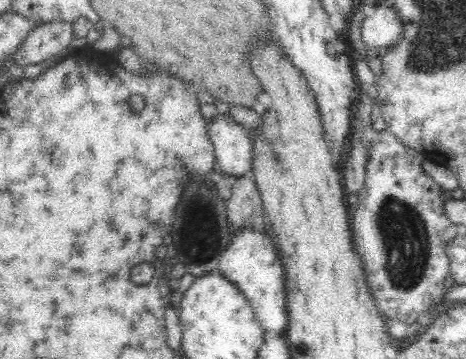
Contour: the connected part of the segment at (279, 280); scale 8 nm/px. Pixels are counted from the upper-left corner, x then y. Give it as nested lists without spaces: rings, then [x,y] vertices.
[[[242,227],[234,231],[228,247],[221,253],[218,271],[231,281],[252,306],[263,331],[284,332],[287,320],[284,267],[272,234]]]

